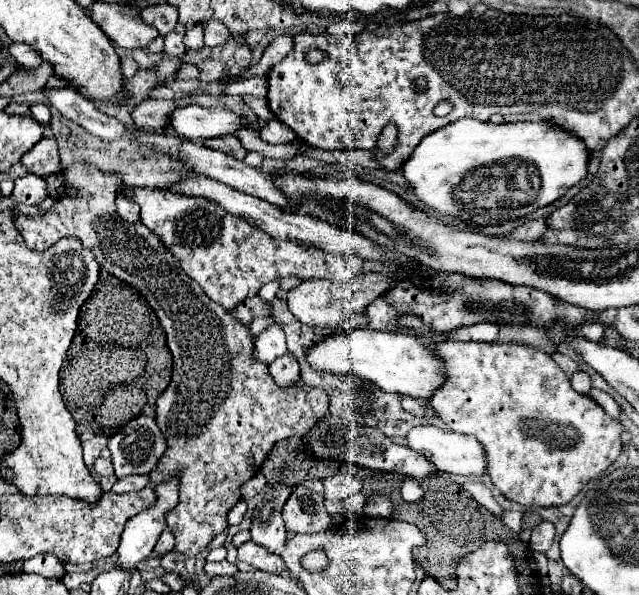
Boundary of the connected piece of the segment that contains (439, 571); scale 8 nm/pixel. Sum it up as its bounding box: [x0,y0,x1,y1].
[338,463,526,579]

